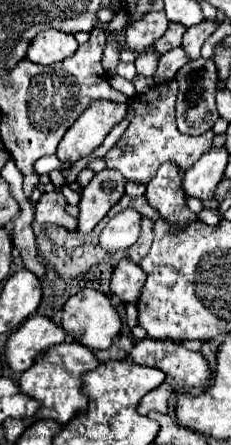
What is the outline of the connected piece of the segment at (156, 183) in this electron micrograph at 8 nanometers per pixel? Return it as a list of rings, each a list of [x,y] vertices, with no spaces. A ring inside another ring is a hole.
[[[164,163],[156,177],[146,185],[148,203],[166,219],[172,229],[182,231],[182,225],[198,219],[186,205],[186,191],[182,187],[182,171],[176,163]]]

